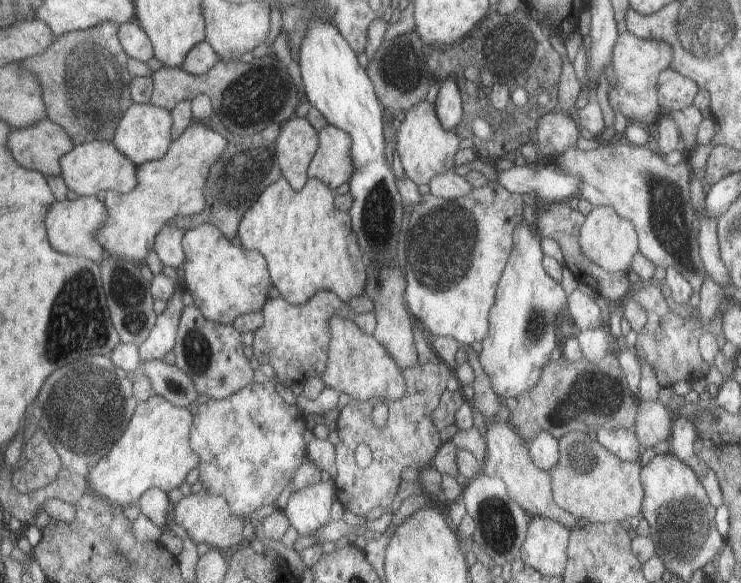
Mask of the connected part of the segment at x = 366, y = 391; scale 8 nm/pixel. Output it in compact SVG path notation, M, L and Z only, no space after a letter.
M333 316L329 324L329 366L323 372L323 384L335 388L341 394L347 394L351 400L367 402L371 398L381 400L399 400L405 394L403 370L397 366L393 356L375 340L373 334L365 334L357 328L353 318Z

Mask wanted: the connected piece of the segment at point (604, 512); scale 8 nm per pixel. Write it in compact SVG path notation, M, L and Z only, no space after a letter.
M567 432L559 440L561 456L557 466L551 468L551 488L553 502L557 508L575 516L581 524L609 524L631 520L643 510L643 486L641 486L641 466L639 462L623 462L607 448L603 448L593 434Z

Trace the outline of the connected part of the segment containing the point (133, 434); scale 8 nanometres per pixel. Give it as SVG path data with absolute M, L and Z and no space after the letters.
M155 394L151 400L141 402L133 416L133 424L129 424L129 432L125 432L125 436L105 456L105 460L101 460L91 470L91 490L123 508L131 508L135 504L141 504L141 498L151 488L163 488L165 492L181 488L191 470L195 470L201 462L199 452L195 452L191 444L193 424L195 414L191 408L171 404L161 394Z

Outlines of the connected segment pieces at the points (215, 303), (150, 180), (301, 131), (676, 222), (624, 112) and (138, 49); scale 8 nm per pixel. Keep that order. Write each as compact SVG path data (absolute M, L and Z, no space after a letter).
M205 224L193 232L187 232L185 252L189 254L189 260L183 266L185 284L207 320L217 324L235 324L241 316L265 310L271 286L275 284L269 262L261 252L231 244L231 240L215 224Z
M197 122L173 142L169 154L163 160L155 160L139 166L139 186L131 194L109 190L105 204L109 208L109 220L99 230L99 242L107 254L123 256L135 262L145 262L151 252L157 252L157 236L167 228L167 222L179 216L201 214L207 206L205 188L211 178L211 168L221 160L229 140L217 130L209 128L207 122Z
M295 116L283 126L277 148L285 180L299 192L309 182L309 164L317 156L317 148L321 148L321 136L305 118Z
M623 138L605 142L595 150L579 150L571 146L559 154L553 154L551 160L539 156L539 164L553 164L563 174L575 176L581 184L577 186L579 198L595 206L609 206L617 216L629 220L639 238L639 254L643 254L655 268L673 266L693 288L701 290L703 278L707 276L697 250L697 230L693 224L693 208L689 200L689 180L691 168L681 164L667 164L661 154L655 154L649 144L635 146Z
M621 32L619 40L613 48L613 70L615 70L615 84L609 90L611 108L619 108L621 116L625 116L635 124L651 124L659 122L661 106L657 100L657 78L665 68L671 68L673 62L673 48L665 40L641 40L629 32Z
M133 20L133 22L123 24L121 26L121 32L119 32L119 38L121 38L121 44L123 44L125 52L131 58L137 58L141 62L147 62L151 58L157 58L155 46L153 46L149 34L145 32L145 28L141 26L139 20Z

